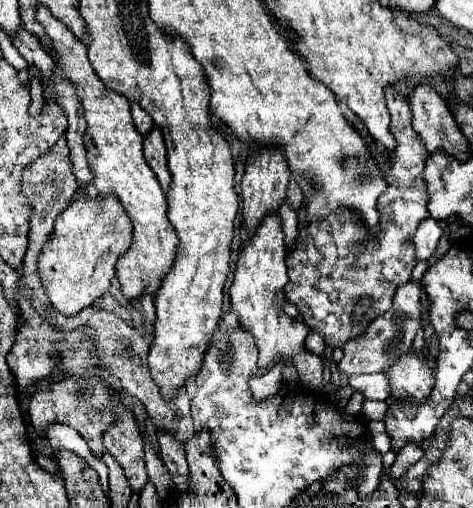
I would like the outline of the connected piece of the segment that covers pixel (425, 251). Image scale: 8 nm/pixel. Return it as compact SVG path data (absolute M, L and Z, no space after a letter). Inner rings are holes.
M427 217L415 233L415 251L417 251L417 259L429 259L439 243L439 237L443 235L441 227L437 225L437 221L433 221L431 217Z

